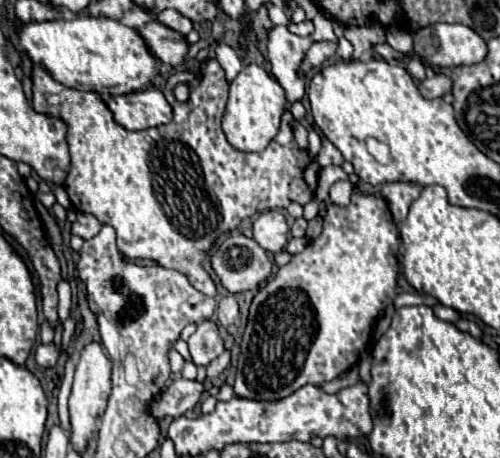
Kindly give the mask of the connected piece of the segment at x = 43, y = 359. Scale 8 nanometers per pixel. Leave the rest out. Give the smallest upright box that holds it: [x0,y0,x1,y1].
[35,343,61,367]

